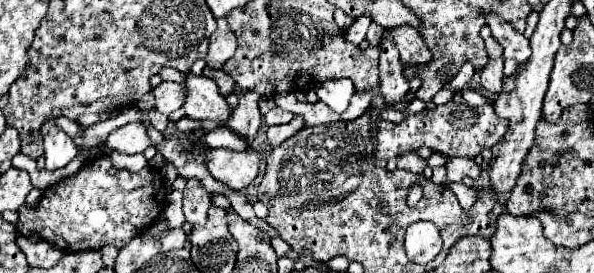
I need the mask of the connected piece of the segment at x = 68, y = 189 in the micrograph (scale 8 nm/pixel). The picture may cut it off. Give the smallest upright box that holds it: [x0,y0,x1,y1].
[16,154,166,252]

